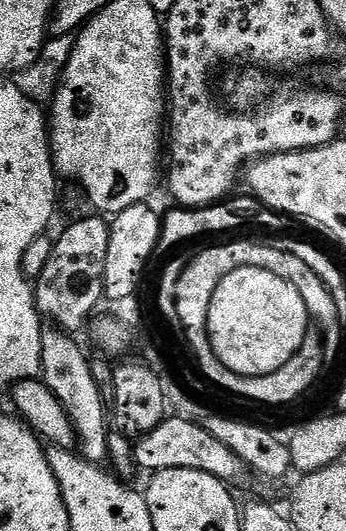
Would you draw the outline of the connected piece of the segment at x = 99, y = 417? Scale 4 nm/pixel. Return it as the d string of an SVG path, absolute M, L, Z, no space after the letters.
M51 325L46 328L41 337L41 365L43 384L53 392L57 401L65 405L65 413L69 413L69 421L73 421L77 451L88 461L100 465L108 462L107 450L109 441L109 409L102 403L101 392L93 381L91 372L92 360L79 348L78 338L68 332Z

